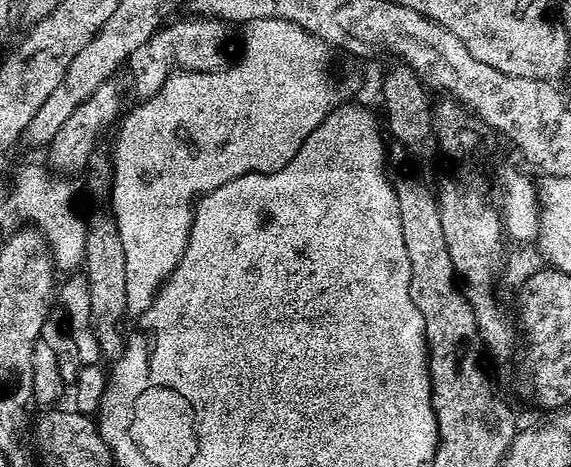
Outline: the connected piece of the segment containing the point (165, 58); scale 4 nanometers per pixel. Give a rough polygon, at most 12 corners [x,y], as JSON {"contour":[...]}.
{"contour":[[216,17],[161,26],[127,66],[140,97],[177,69],[225,66]]}

